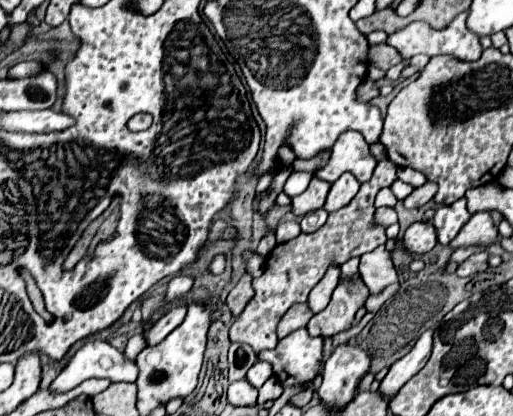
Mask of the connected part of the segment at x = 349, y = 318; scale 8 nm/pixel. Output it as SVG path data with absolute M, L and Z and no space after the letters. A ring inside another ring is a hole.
M346 280L336 286L332 292L330 304L312 316L308 326L312 326L312 336L330 338L342 330L348 330L354 322L354 314L360 306L364 306L368 298L368 288L364 282L358 280Z

